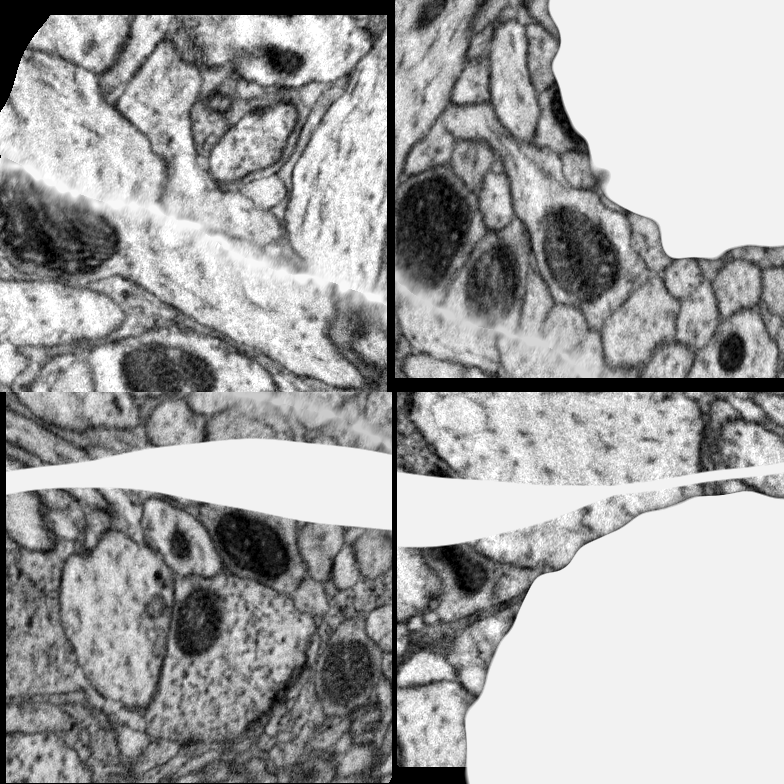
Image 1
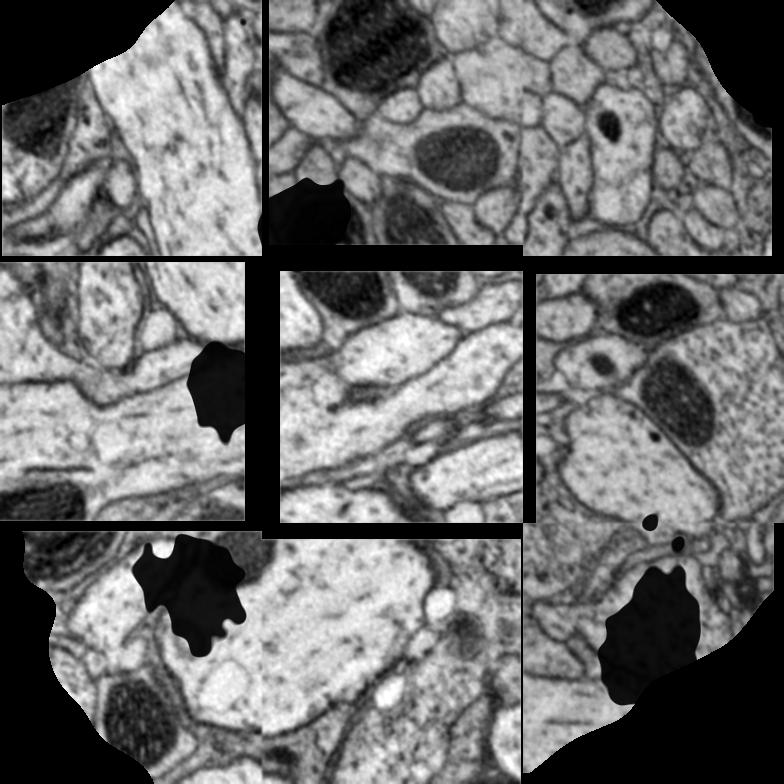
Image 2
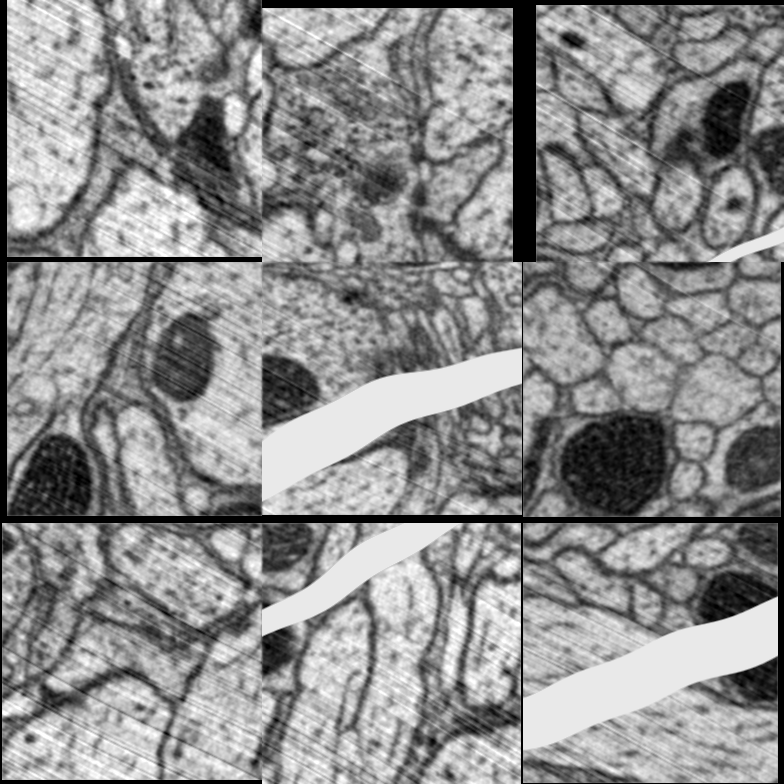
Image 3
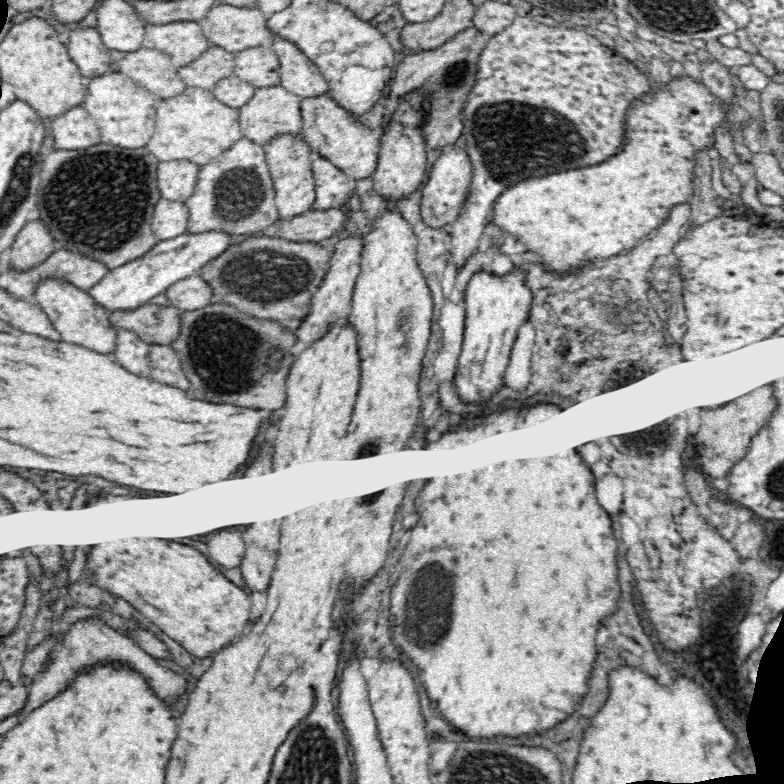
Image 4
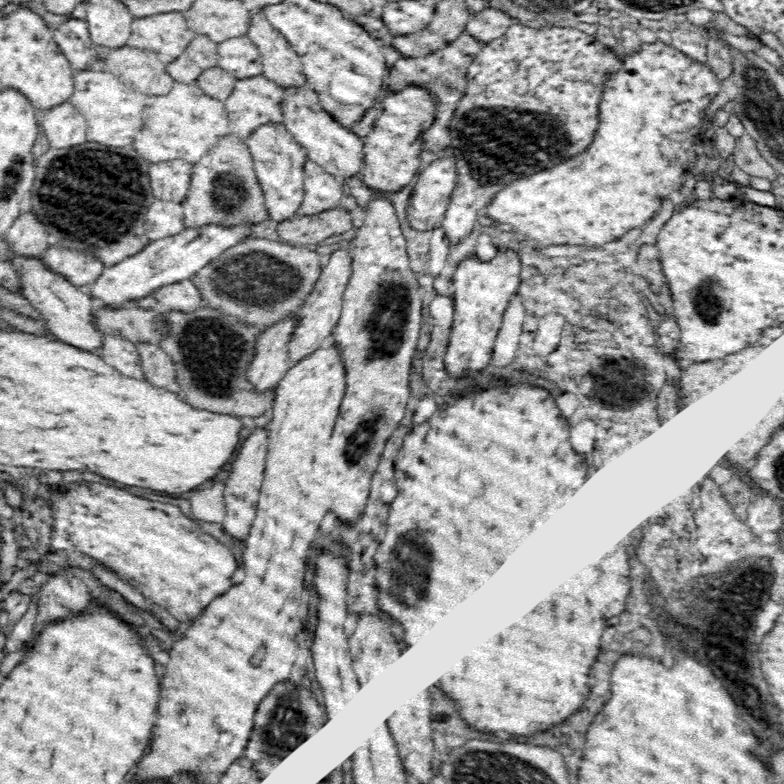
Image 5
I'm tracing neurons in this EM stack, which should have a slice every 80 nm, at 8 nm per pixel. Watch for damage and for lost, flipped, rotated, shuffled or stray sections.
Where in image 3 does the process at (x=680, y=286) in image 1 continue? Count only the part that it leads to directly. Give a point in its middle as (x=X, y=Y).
(x=758, y=360)

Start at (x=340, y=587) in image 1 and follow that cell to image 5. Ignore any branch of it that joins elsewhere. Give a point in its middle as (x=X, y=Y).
(x=400, y=17)

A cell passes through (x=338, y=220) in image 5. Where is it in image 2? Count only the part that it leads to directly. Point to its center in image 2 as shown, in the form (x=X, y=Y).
(x=463, y=220)

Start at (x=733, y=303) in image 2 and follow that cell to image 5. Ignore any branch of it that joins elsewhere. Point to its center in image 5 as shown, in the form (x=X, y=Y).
(x=487, y=25)

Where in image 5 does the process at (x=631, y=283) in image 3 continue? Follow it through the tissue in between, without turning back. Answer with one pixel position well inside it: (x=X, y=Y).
(x=109, y=22)

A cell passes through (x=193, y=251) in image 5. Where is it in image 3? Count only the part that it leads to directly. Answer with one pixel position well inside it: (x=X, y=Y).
(x=643, y=550)

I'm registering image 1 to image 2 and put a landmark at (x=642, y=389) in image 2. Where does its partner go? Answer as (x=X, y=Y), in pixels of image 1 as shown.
(x=189, y=582)

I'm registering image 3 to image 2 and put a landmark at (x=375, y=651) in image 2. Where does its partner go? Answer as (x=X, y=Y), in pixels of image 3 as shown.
(x=82, y=38)

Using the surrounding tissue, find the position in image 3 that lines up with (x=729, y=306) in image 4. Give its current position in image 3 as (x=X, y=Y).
(x=472, y=88)

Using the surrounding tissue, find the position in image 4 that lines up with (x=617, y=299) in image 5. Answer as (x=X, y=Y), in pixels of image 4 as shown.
(x=627, y=303)

